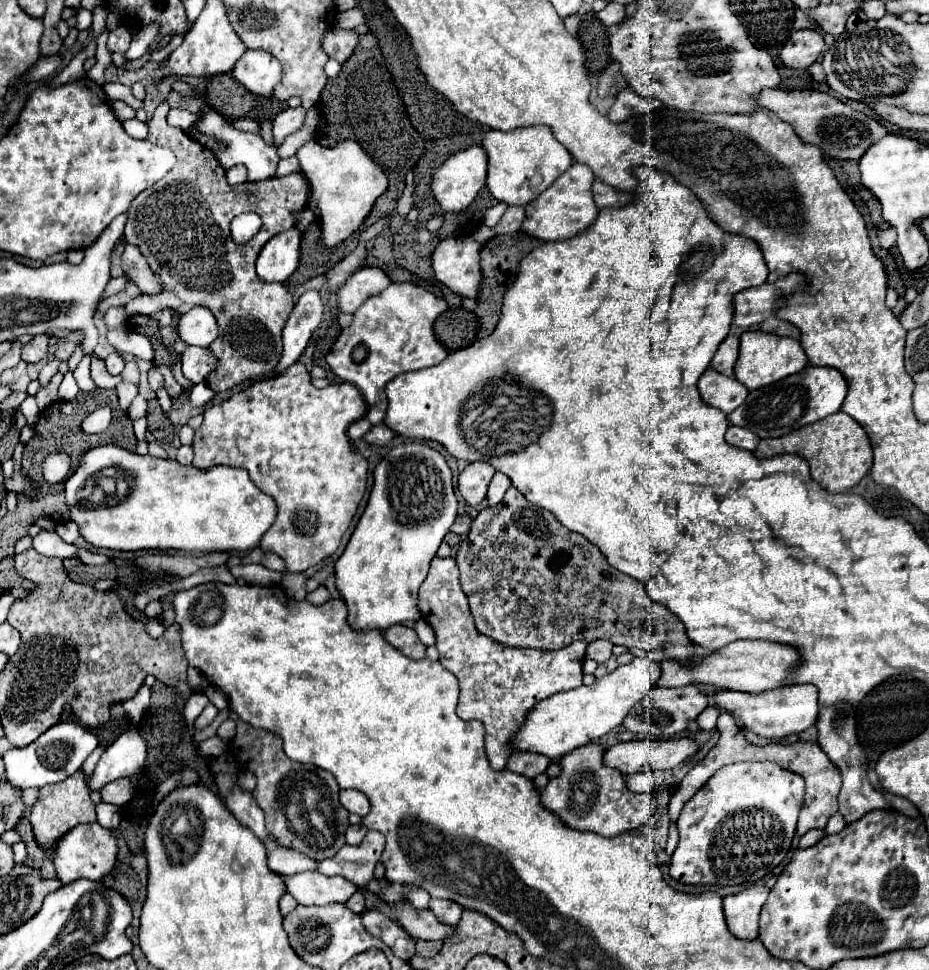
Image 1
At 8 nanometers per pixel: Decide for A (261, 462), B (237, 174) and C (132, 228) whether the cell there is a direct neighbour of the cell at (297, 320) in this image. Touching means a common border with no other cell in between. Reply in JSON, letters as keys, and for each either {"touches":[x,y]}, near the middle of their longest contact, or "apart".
{"A":{"touches":[286,369]},"B":"apart","C":{"touches":[281,337]}}

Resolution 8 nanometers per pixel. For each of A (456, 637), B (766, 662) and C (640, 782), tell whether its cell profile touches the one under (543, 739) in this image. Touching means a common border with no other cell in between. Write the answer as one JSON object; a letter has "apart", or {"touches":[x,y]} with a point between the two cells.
{"A":{"touches":[536,705]},"B":{"touches":[660,674]},"C":"apart"}

